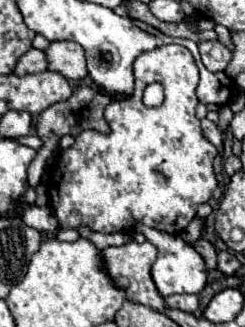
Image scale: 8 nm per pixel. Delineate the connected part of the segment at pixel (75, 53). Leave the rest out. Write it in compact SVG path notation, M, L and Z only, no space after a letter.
M55 41L45 51L49 61L49 71L61 73L65 79L83 79L87 77L83 49L73 41Z

